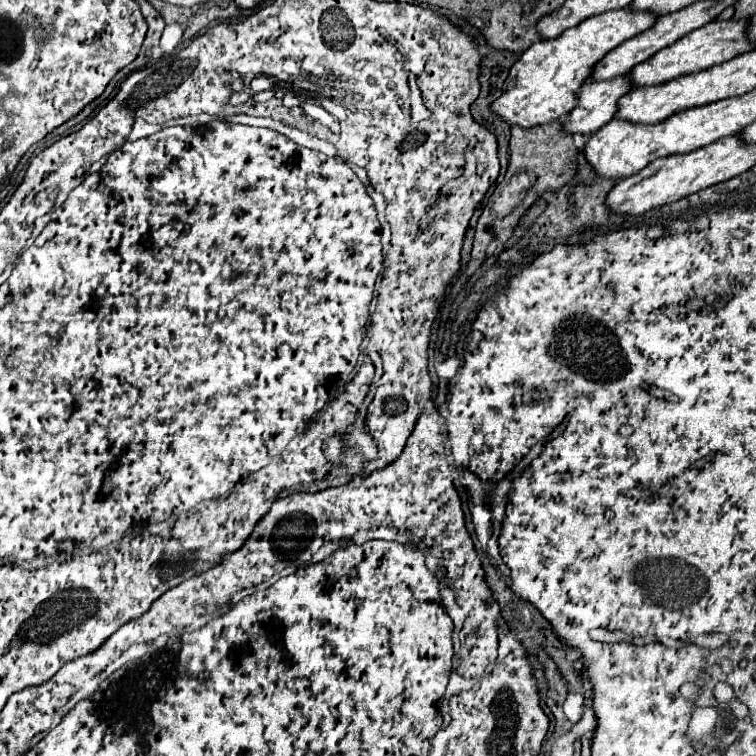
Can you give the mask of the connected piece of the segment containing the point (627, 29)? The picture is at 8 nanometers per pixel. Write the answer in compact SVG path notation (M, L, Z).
M611 10L599 16L591 16L581 24L565 30L555 40L541 40L527 48L519 60L511 66L505 80L507 90L491 104L491 110L501 116L509 126L533 128L559 120L575 106L575 92L591 76L593 66L621 42L645 32L653 26L653 18L647 14L627 14L625 10Z

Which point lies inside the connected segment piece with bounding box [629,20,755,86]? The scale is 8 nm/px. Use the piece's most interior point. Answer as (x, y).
(715, 43)

